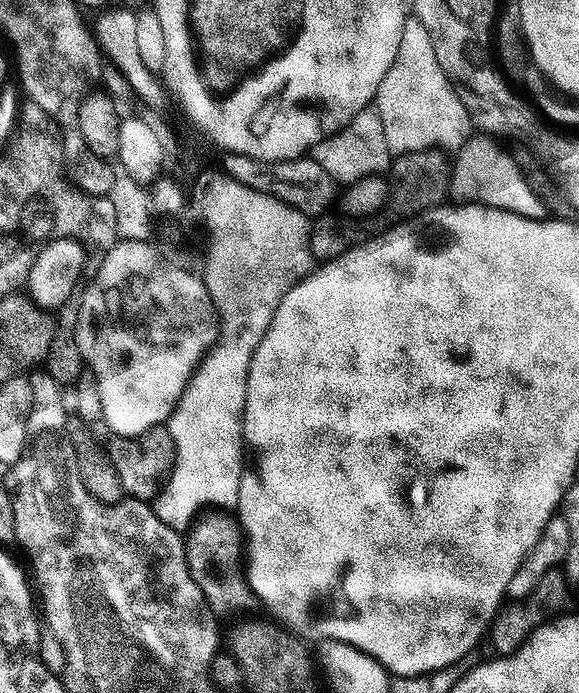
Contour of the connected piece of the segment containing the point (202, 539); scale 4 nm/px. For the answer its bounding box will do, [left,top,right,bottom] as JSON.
[184,514,258,618]

